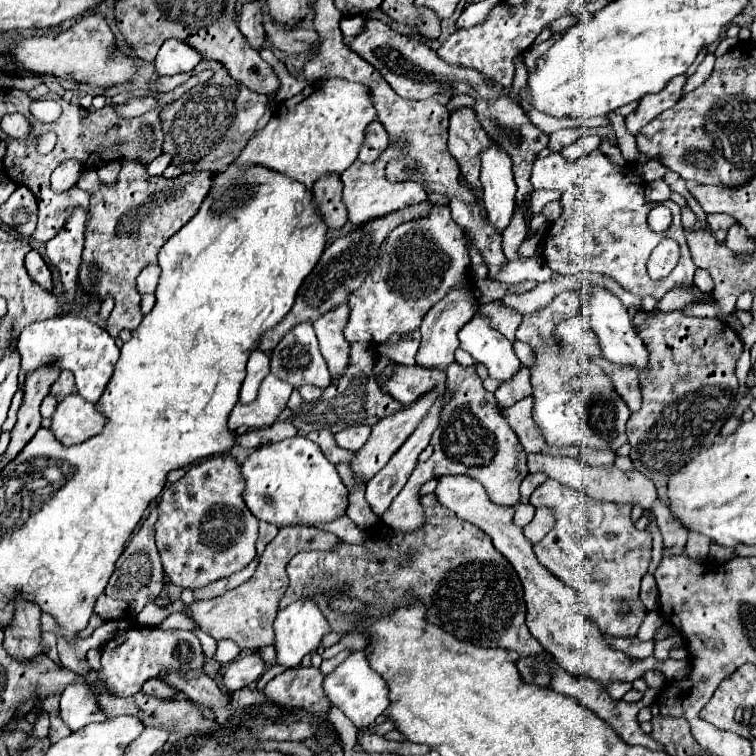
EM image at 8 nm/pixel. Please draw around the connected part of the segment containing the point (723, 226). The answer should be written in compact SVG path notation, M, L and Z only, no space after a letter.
M710 214L708 216L710 230L728 230L732 224L734 224L732 216L726 216L726 214Z

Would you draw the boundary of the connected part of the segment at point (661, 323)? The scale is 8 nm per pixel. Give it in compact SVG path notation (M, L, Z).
M682 312L656 314L654 318L638 326L638 334L642 342L646 342L646 348L650 354L650 374L640 374L642 408L632 412L626 424L626 432L632 446L634 468L654 482L658 490L658 498L664 504L668 504L666 500L668 476L680 470L700 448L710 446L718 438L724 422L734 412L734 402L736 402L736 392L738 392L738 378L734 374L734 368L744 346L736 330L730 328L728 324L718 322L714 318L712 320L690 318L690 316L684 316Z

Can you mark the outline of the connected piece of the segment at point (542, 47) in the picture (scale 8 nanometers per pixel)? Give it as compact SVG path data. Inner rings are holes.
M552 38L548 40L548 42L542 42L538 47L531 47L526 52L524 52L524 62L526 62L526 66L528 66L528 70L534 70L534 66L536 66L536 60L548 50L552 46Z

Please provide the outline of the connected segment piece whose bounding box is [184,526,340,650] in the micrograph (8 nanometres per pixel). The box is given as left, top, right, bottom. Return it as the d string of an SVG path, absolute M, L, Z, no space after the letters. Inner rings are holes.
M294 526L294 528L280 528L276 538L266 546L264 554L260 556L260 564L256 568L256 574L240 584L234 590L228 590L224 596L192 602L186 606L184 614L194 622L196 628L212 636L214 640L234 640L240 650L258 650L262 646L268 646L274 642L274 618L278 614L278 602L284 596L288 588L288 576L286 566L290 558L302 550L332 550L340 540L330 532L320 532L318 528L306 528L306 526Z

